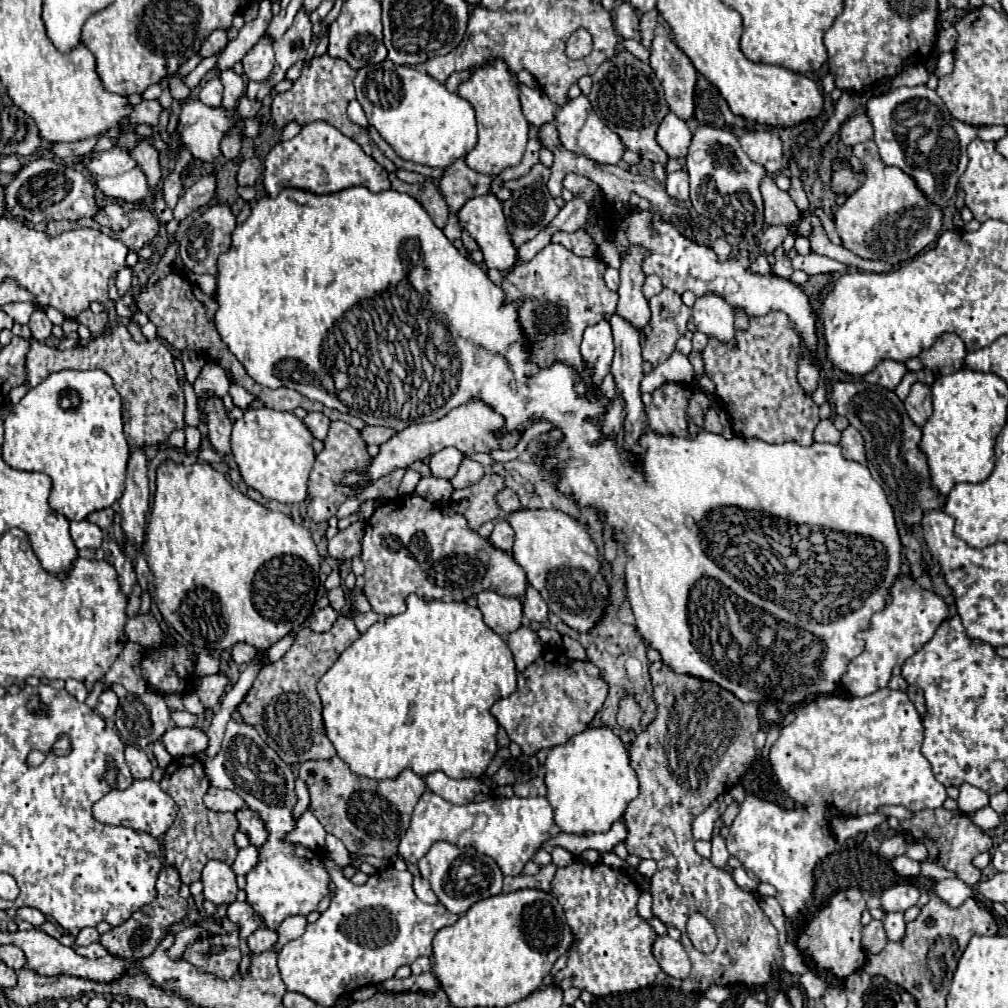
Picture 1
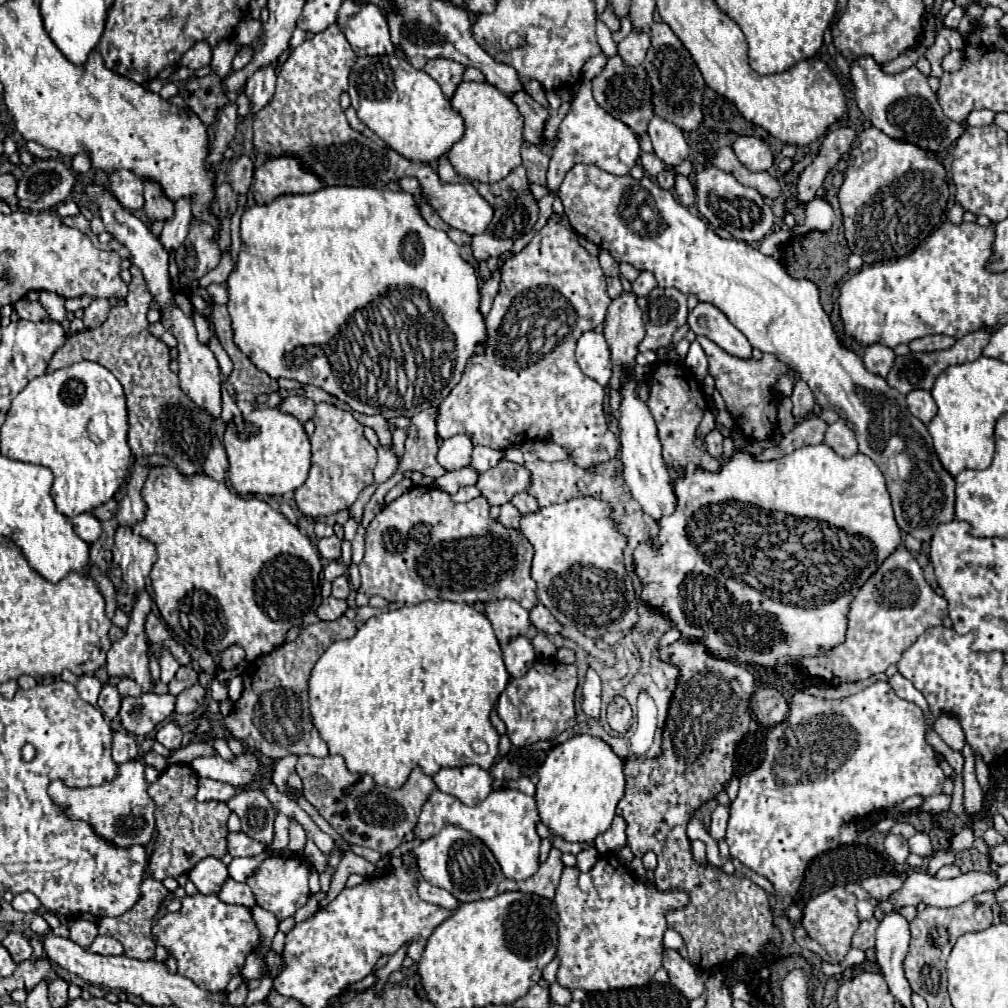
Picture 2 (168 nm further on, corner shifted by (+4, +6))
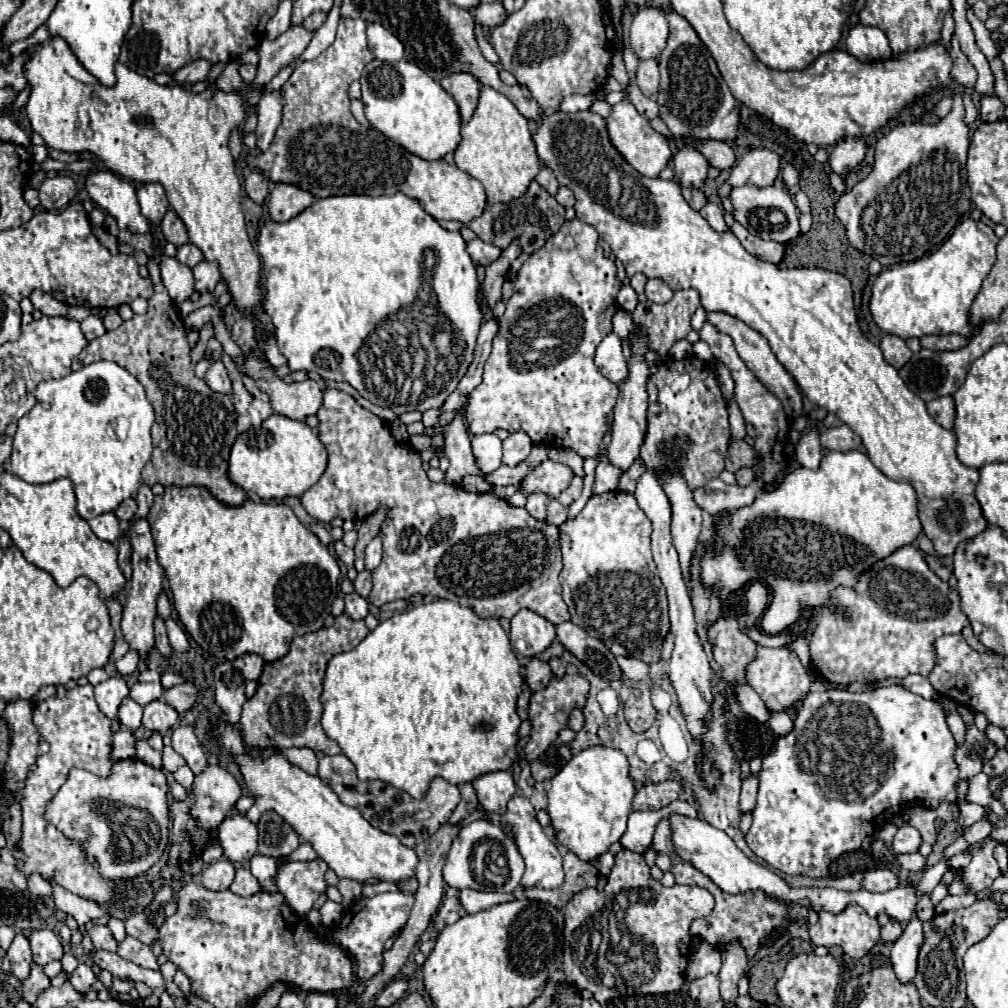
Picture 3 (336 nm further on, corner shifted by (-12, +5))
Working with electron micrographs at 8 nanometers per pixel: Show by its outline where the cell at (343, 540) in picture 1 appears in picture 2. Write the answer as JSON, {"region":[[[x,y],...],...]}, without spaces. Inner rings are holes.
{"region":[[[338,536],[322,538],[322,540],[318,542],[320,556],[326,558],[326,560],[338,560],[338,558],[340,558],[340,546],[342,546],[342,540],[340,540]]]}

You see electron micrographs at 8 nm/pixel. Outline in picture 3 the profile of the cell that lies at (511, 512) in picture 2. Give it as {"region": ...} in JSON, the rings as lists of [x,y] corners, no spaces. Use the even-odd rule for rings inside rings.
{"region":[[[538,491],[538,493],[532,493],[532,495],[528,497],[526,509],[528,509],[528,513],[532,513],[532,517],[536,517],[536,519],[546,519],[546,507],[548,507],[548,503],[550,503],[550,495]]]}

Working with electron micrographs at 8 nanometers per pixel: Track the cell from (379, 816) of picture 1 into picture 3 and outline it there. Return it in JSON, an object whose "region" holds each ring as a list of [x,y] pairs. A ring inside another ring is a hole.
{"region":[[[324,755],[318,761],[318,773],[320,777],[328,777],[328,781],[332,781],[332,789],[336,789],[336,795],[340,797],[340,801],[360,809],[364,813],[364,819],[370,825],[376,825],[378,829],[384,829],[384,833],[392,833],[400,837],[400,841],[408,847],[416,847],[418,843],[432,837],[436,829],[440,829],[440,825],[448,821],[452,811],[460,803],[458,787],[448,783],[442,777],[436,777],[430,783],[426,797],[420,801],[412,799],[408,793],[382,781],[360,781],[356,777],[356,769],[352,761],[348,761],[348,757],[344,755]]]}

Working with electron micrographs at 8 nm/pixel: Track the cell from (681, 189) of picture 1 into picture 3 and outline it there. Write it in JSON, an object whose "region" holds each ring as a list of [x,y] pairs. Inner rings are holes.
{"region":[[[710,201],[710,203],[708,203],[700,213],[702,213],[702,217],[710,223],[710,227],[712,227],[714,231],[730,231],[730,229],[728,229],[728,225],[724,223],[722,209],[720,209],[716,203],[712,203],[712,201]]]}

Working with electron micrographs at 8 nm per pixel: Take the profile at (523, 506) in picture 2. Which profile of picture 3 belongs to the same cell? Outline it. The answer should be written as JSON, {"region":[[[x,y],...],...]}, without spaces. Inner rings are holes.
{"region":[[[552,499],[550,505],[548,505],[548,517],[546,517],[546,521],[552,523],[552,525],[558,525],[558,527],[560,527],[566,519],[568,519],[568,509],[562,507],[556,499]]]}

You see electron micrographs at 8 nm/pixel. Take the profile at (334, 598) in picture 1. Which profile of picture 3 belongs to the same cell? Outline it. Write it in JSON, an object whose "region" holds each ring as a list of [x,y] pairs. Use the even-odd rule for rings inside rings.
{"region":[[[368,569],[360,571],[358,577],[354,579],[354,587],[356,587],[356,593],[360,593],[362,597],[368,597],[368,593],[372,589],[372,573]]]}

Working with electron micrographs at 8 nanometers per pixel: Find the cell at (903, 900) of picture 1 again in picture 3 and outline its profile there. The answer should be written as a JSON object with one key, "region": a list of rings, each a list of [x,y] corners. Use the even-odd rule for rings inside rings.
{"region":[[[870,869],[862,875],[862,889],[866,891],[890,891],[898,887],[898,877],[890,869]]]}

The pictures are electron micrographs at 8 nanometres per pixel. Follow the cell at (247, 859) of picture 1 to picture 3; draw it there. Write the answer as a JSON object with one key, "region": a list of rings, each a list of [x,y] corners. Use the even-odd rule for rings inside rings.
{"region":[[[242,813],[226,817],[218,829],[218,843],[224,849],[224,857],[232,863],[248,863],[258,849],[256,825]]]}

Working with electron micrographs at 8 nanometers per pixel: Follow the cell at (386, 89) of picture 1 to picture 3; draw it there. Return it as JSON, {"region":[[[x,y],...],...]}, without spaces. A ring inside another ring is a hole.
{"region":[[[406,59],[398,63],[370,61],[360,77],[362,83],[362,103],[366,119],[382,135],[402,145],[406,151],[434,161],[442,159],[446,153],[454,151],[460,143],[460,113],[452,97],[428,77],[418,65]]]}

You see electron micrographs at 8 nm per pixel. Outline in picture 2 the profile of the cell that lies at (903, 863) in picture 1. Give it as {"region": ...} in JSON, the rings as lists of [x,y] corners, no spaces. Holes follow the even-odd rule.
{"region":[[[886,834],[884,848],[886,848],[886,852],[888,852],[898,864],[906,864],[906,858],[908,858],[910,852],[908,852],[908,842],[906,842],[902,836]]]}

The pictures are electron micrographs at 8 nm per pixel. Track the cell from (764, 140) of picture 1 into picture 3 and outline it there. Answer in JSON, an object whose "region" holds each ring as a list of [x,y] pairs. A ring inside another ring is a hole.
{"region":[[[750,149],[740,157],[740,161],[732,167],[728,183],[732,187],[756,185],[770,187],[780,173],[780,159],[776,153],[768,149]]]}

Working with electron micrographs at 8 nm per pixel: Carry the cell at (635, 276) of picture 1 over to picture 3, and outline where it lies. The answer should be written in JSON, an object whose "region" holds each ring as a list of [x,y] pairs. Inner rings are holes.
{"region":[[[634,335],[632,339],[632,359],[628,365],[628,377],[618,385],[620,395],[614,407],[614,427],[612,427],[612,441],[608,445],[608,461],[610,465],[618,467],[620,471],[628,471],[630,465],[638,459],[638,449],[646,435],[646,407],[648,407],[648,393],[644,389],[648,381],[648,365],[642,359],[648,351],[648,343],[642,335]]]}

